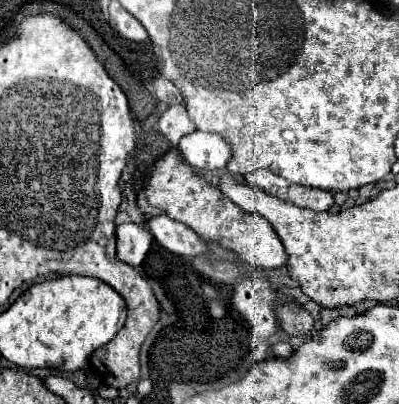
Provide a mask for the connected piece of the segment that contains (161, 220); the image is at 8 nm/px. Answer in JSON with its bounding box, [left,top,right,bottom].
[147,215,207,257]

